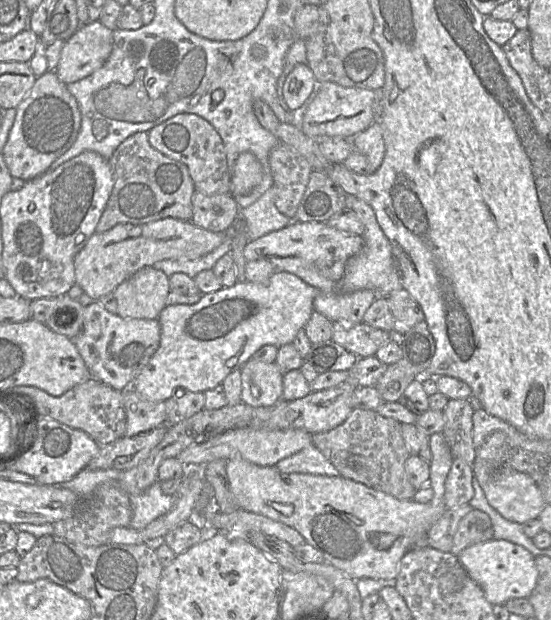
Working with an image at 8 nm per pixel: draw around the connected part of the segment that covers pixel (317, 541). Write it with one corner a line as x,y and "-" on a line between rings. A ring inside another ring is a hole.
442,432
430,435
429,445
432,452
429,485
432,487
434,495
428,503
398,500
382,491
374,490
341,475
286,474
280,472
277,466
263,467
242,458
228,460
226,462
226,473
231,492
239,509
266,516
295,529
303,536
306,543
323,554
325,563
342,570
353,580
371,578
395,581
399,573
401,559
415,547
416,542
427,537
432,525
447,509
444,501
445,481
454,457
-
381,533
390,533
396,536
395,542
387,550
379,550
371,543
372,535

